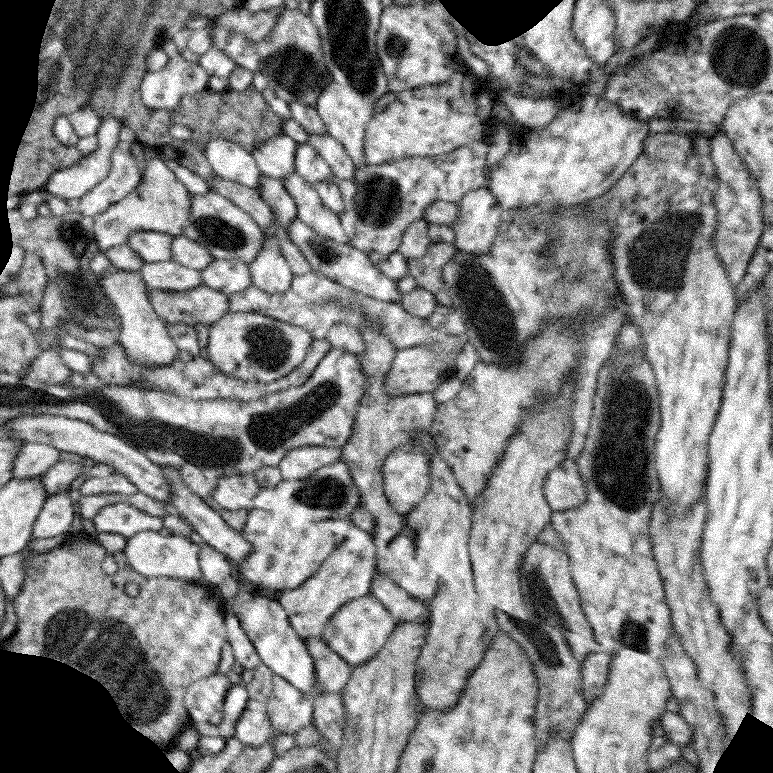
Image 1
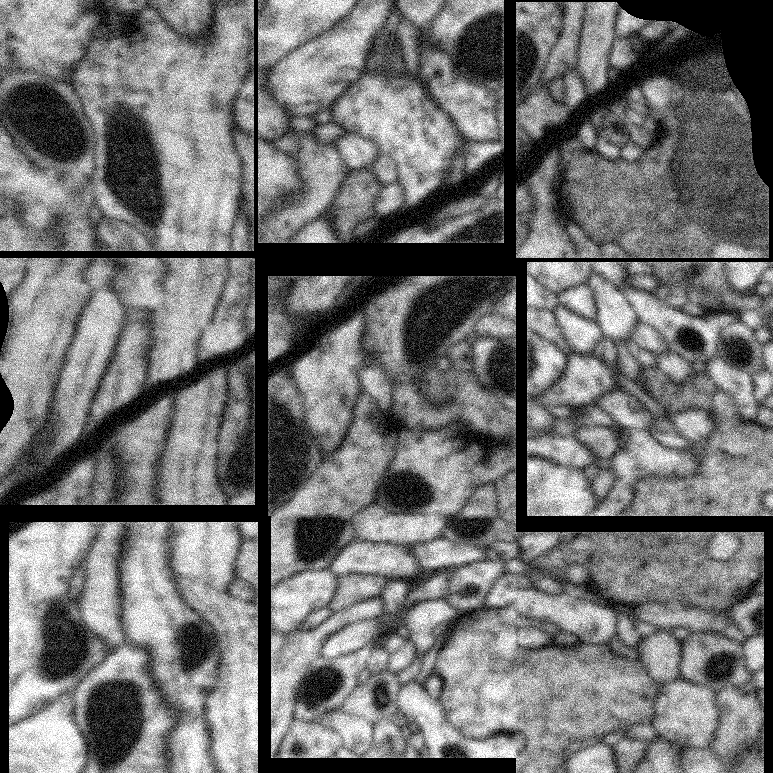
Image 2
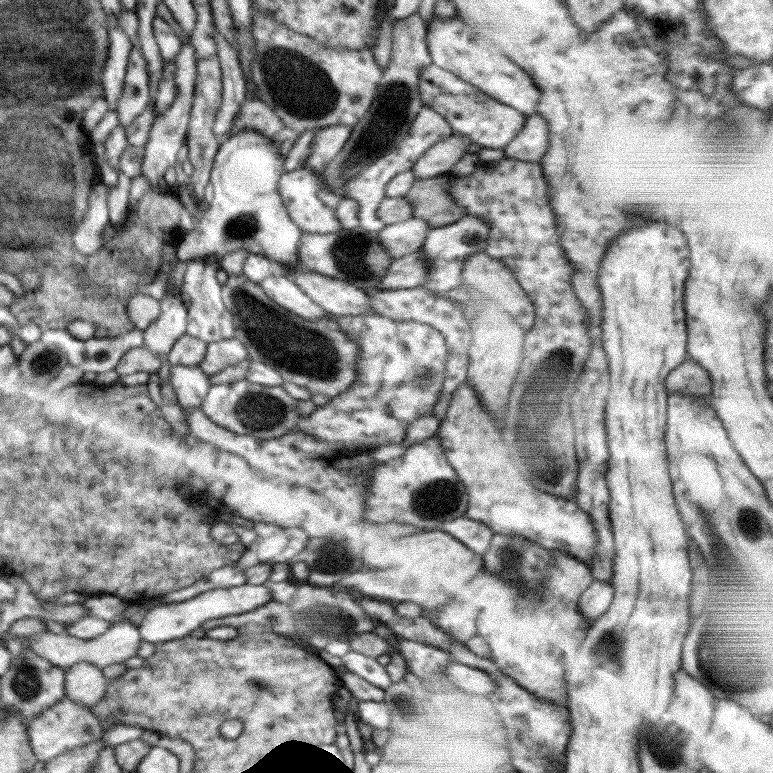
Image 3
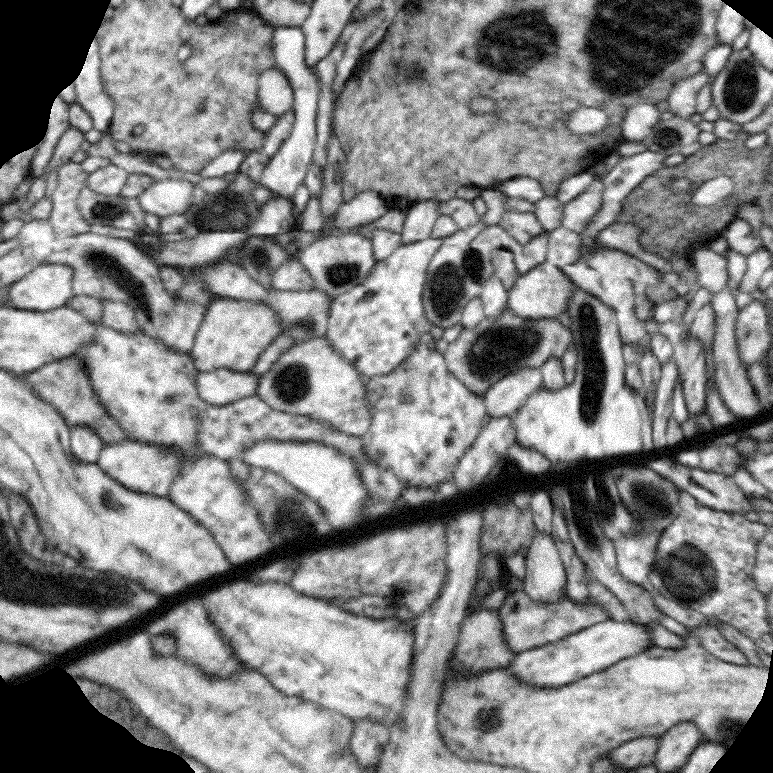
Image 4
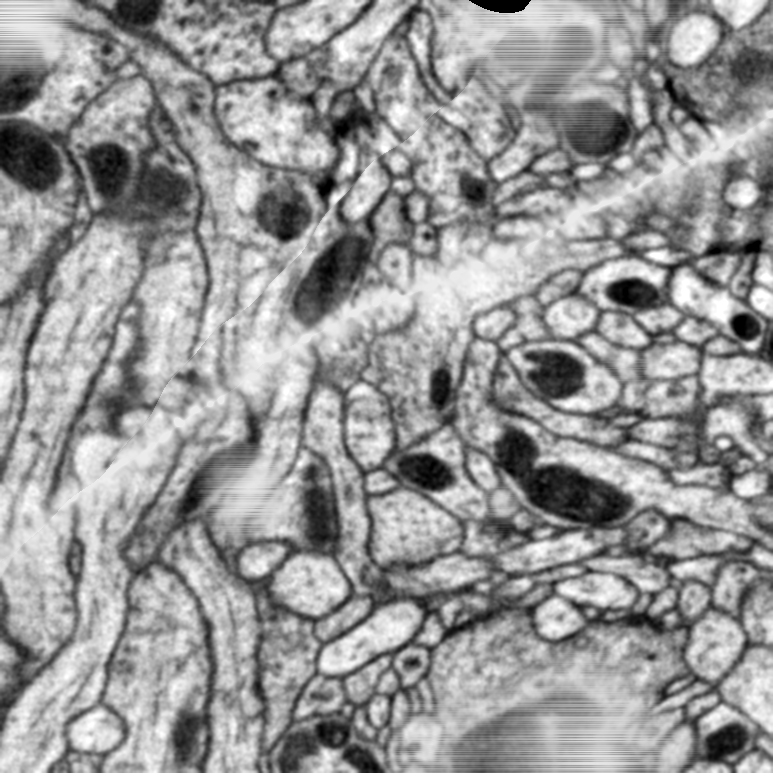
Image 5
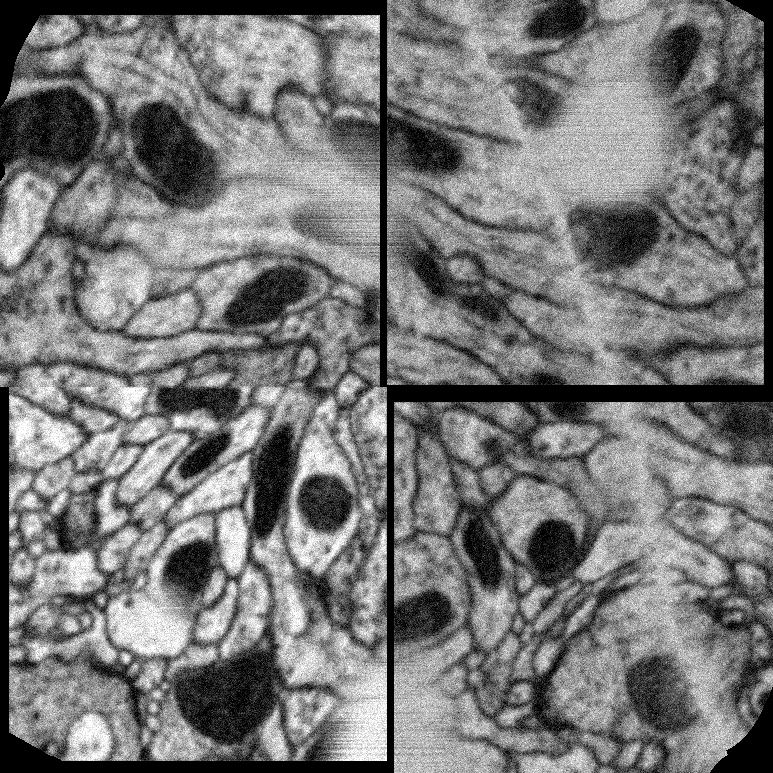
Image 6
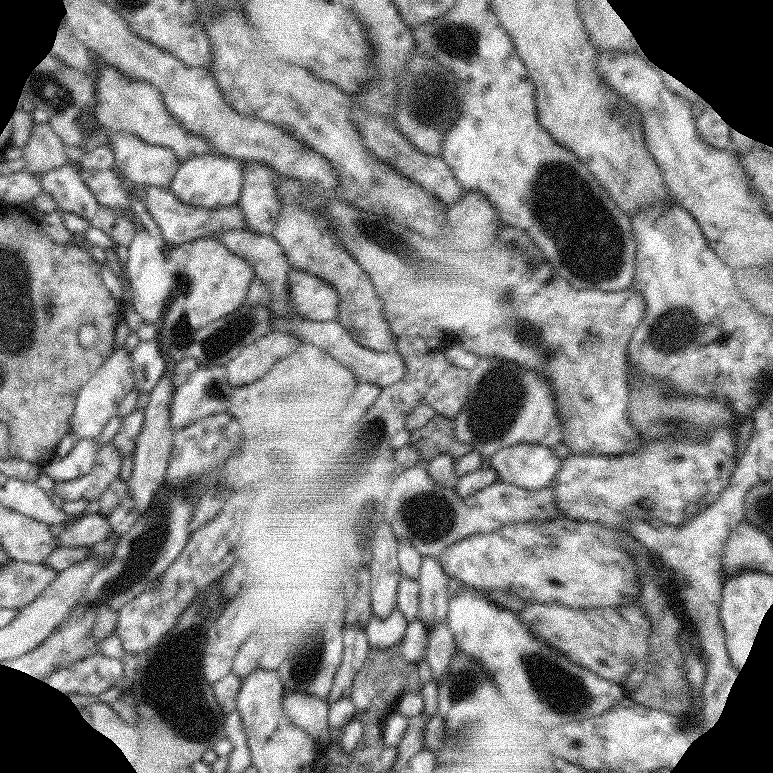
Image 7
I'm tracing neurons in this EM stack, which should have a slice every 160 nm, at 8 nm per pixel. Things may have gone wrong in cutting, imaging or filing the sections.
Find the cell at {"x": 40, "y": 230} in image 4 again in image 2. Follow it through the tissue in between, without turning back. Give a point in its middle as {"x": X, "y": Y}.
{"x": 358, "y": 735}

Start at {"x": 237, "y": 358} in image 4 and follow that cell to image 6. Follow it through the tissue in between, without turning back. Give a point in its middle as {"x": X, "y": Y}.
{"x": 542, "y": 528}

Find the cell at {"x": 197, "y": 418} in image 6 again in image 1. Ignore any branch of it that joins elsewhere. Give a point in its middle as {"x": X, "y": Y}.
{"x": 377, "y": 205}

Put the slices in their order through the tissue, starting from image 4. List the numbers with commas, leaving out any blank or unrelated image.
4, 3, 2, 5, 1, 7, 6

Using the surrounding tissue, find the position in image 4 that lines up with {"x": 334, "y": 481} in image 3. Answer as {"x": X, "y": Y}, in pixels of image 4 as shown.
{"x": 364, "y": 303}

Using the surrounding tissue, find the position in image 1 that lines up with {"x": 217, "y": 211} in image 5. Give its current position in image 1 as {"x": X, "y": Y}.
{"x": 613, "y": 263}

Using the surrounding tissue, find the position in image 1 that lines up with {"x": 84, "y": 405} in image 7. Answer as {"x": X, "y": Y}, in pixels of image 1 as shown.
{"x": 140, "y": 559}

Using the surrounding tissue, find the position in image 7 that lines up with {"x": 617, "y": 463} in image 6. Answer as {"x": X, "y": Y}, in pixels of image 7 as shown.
{"x": 215, "y": 203}

